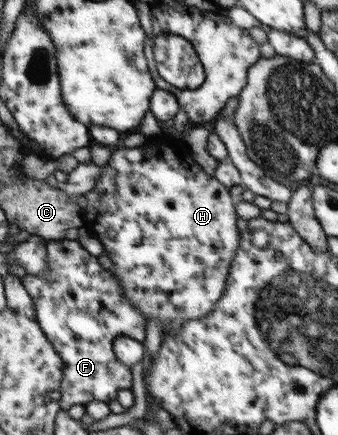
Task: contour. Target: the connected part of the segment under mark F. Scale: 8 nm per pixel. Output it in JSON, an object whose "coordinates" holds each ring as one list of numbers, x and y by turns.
{"coordinates":[[49,240,46,244,46,260,52,270,53,279,43,279,39,276,27,274,23,283,32,296,38,321,52,341,56,352,63,359,63,380,60,383,60,404,68,411,74,404,86,405,92,400,112,402,120,390,132,389,132,373,130,366,122,364,114,351,114,343,120,336,129,336,143,343,146,338,147,318,134,304,124,297,122,284,110,269,104,269,98,263,97,257,88,253,78,240]]}

